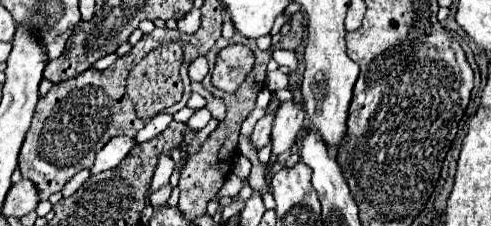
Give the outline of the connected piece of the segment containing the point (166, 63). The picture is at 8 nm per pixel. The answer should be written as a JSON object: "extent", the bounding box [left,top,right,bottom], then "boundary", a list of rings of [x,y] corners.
{"extent":[126,43,182,117],"boundary":[[[166,43],[150,51],[128,75],[126,93],[136,107],[138,117],[154,117],[160,111],[176,105],[182,99],[182,81],[180,81],[180,63],[182,63],[182,47],[178,43]]]}

